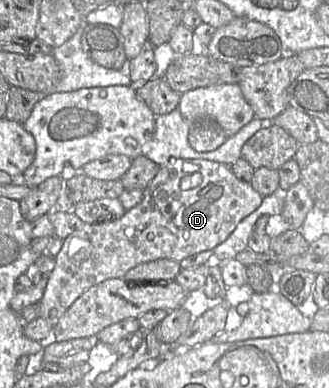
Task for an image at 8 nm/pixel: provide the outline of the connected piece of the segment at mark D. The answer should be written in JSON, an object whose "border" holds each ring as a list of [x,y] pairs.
{"border":[[[172,160],[161,166],[143,190],[142,201],[122,217],[83,224],[64,240],[38,302],[40,318],[55,324],[90,287],[105,280],[123,278],[135,266],[158,259],[180,262],[197,253],[213,250],[237,225],[263,202],[249,182],[239,180],[230,165],[204,160]]]}

